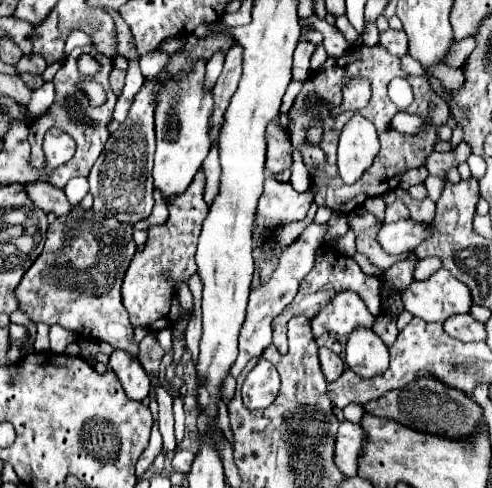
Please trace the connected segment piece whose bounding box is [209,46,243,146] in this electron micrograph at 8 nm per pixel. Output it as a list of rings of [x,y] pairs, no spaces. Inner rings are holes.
[[[235,46],[227,52],[223,72],[221,72],[217,84],[213,86],[213,112],[211,112],[211,128],[209,128],[211,146],[217,144],[219,130],[221,130],[221,124],[223,124],[223,112],[227,110],[231,96],[235,94],[235,88],[237,88],[237,82],[239,82],[239,68],[241,68],[241,62],[243,62],[241,56],[243,56],[243,50],[239,46]]]

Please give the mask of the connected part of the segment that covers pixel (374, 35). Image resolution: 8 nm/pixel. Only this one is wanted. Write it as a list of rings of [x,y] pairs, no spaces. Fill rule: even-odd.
[[[365,20],[362,32],[362,40],[366,46],[374,46],[379,41],[379,30],[376,23]]]

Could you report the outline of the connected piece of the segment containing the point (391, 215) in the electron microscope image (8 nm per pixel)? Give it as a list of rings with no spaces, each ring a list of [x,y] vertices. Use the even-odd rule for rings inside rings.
[[[395,200],[395,204],[387,206],[385,222],[395,222],[395,220],[401,220],[401,218],[409,218],[409,210],[401,200]]]

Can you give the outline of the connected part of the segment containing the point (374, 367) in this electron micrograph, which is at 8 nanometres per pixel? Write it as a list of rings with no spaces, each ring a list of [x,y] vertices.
[[[355,328],[347,338],[345,354],[349,368],[363,378],[385,372],[389,364],[389,350],[371,328]]]

